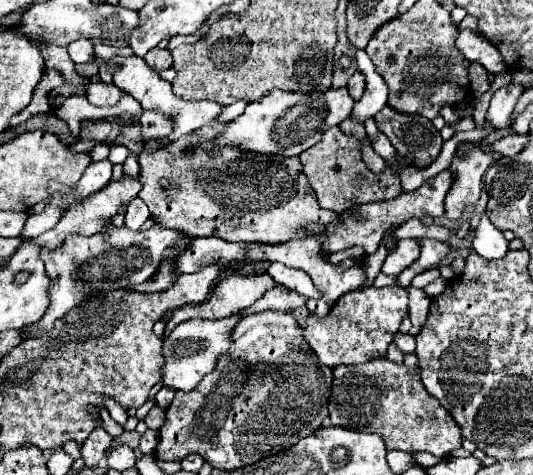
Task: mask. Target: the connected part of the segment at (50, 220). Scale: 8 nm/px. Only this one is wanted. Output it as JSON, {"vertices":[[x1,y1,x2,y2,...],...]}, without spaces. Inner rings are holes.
{"vertices":[[55,199,51,205,47,205,45,211,27,215,27,221,25,221,21,235,23,237,37,237,37,235,49,231,59,221,59,215,63,215,63,207,57,207,57,199]]}

